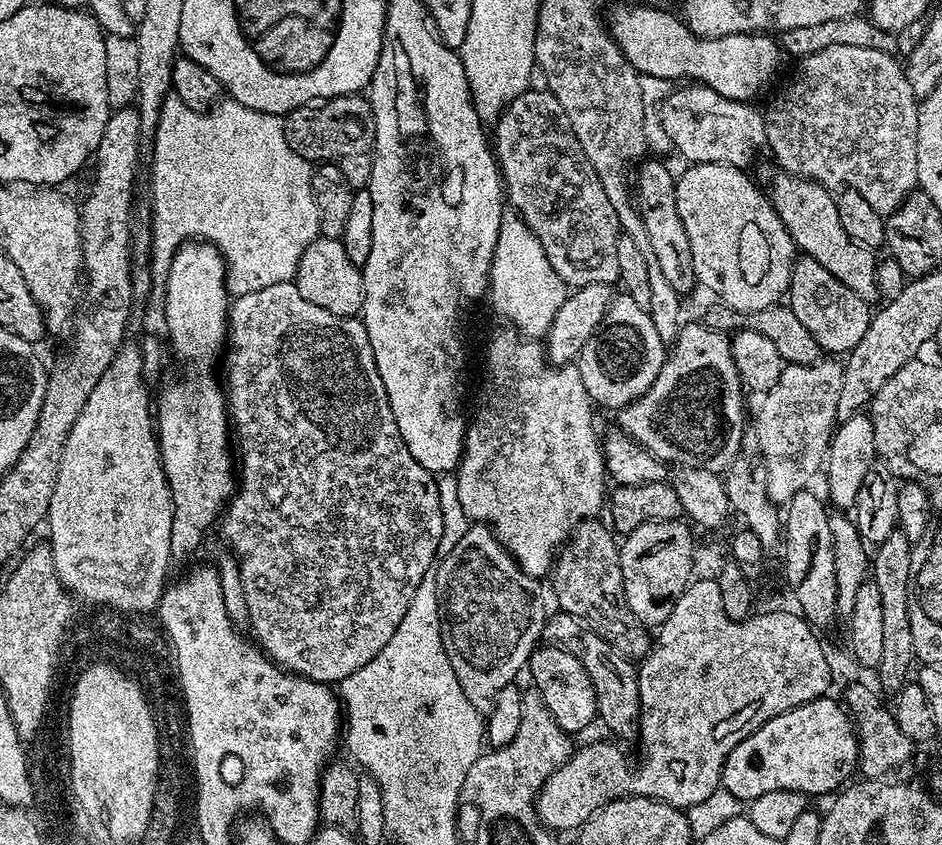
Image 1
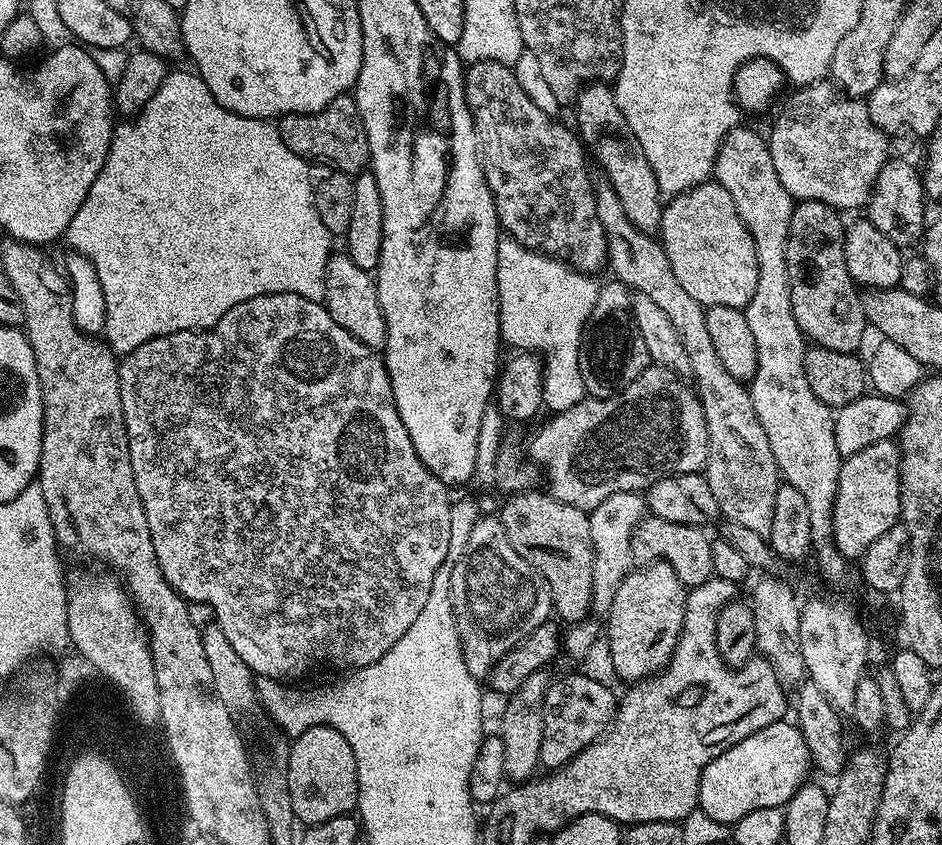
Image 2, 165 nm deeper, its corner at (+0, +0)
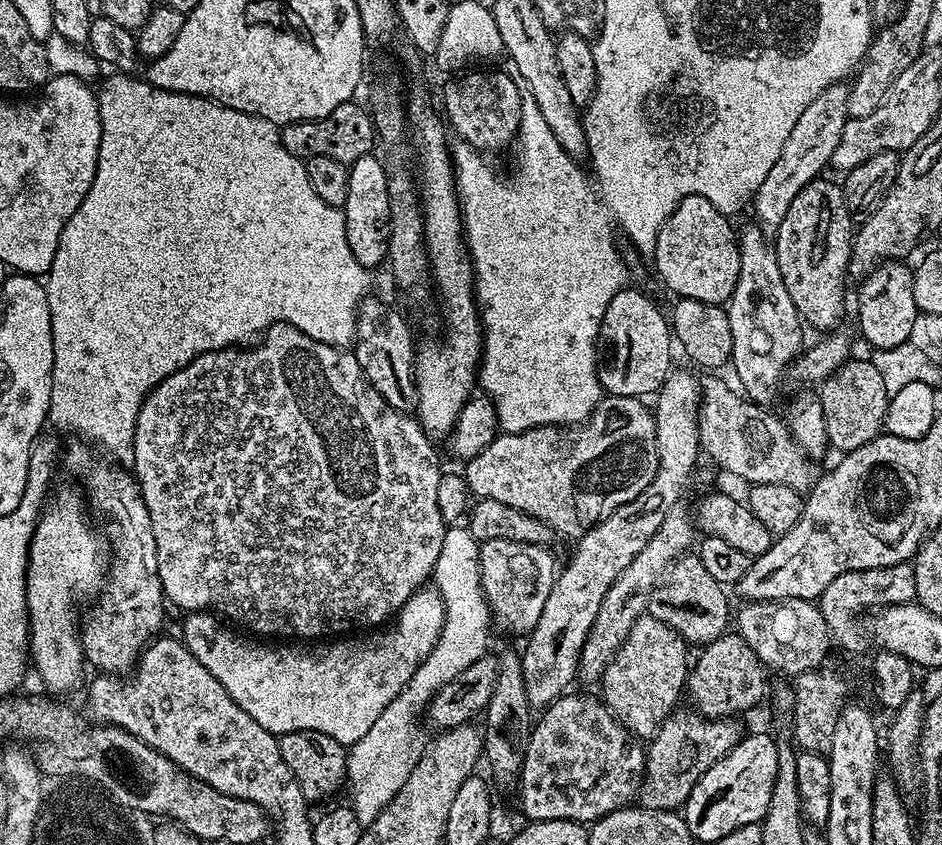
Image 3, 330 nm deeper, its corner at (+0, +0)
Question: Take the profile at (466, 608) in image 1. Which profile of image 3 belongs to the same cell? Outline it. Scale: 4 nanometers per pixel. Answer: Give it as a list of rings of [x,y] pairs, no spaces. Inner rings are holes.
[[[485,540],[480,545],[480,577],[493,625],[505,628],[520,638],[538,626],[546,598],[558,575],[558,563],[542,544],[523,544],[509,540]]]

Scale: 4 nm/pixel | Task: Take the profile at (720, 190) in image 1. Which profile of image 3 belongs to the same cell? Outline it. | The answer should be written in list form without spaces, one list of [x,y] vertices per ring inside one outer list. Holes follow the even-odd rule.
[[[687,196],[666,218],[662,230],[658,230],[654,257],[656,256],[656,272],[660,280],[673,292],[673,297],[697,299],[698,302],[723,305],[732,296],[734,286],[738,282],[740,269],[740,246],[737,229],[732,229],[733,221],[724,216],[704,196]]]

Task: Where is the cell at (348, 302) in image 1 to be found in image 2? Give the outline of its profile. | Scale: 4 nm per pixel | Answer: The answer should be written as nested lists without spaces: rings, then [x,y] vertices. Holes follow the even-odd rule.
[[[333,254],[328,258],[324,275],[324,299],[330,318],[342,326],[354,338],[358,338],[367,348],[383,349],[386,342],[386,322],[382,314],[382,306],[378,302],[376,278],[373,273],[362,270],[347,254]]]

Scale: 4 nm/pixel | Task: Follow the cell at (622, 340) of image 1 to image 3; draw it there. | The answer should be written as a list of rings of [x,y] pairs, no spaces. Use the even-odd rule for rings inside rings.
[[[625,286],[618,294],[614,294],[614,298],[610,298],[610,306],[606,306],[606,314],[602,314],[596,339],[596,373],[600,379],[601,389],[607,395],[648,398],[648,395],[651,397],[659,393],[665,378],[673,371],[674,337],[665,310],[663,312],[646,293],[632,287]]]

